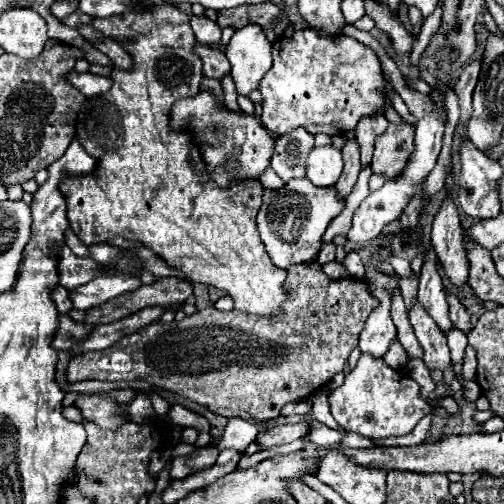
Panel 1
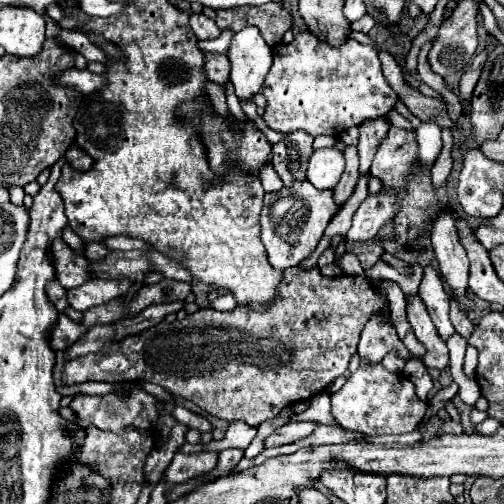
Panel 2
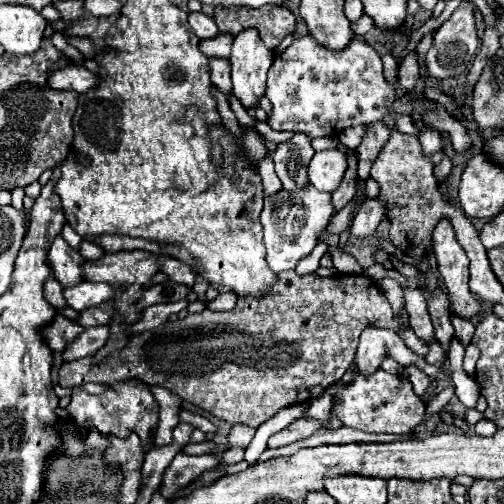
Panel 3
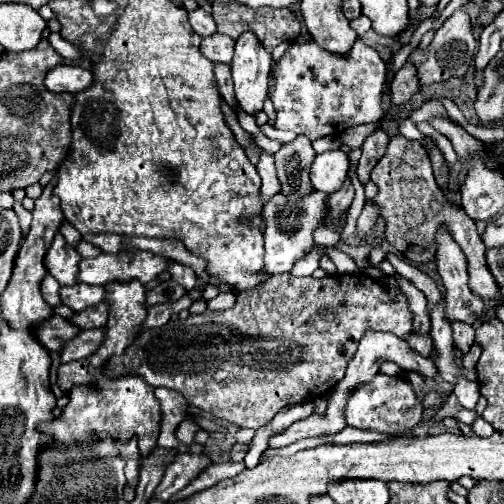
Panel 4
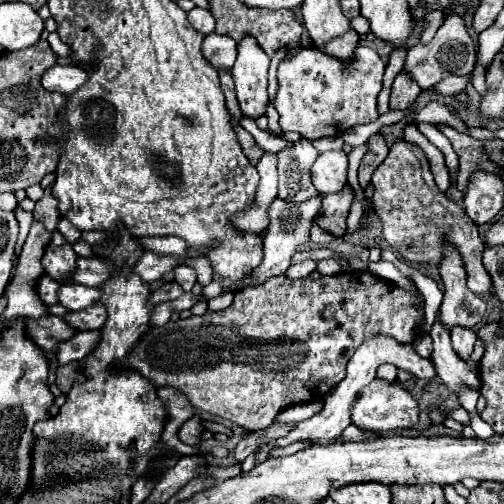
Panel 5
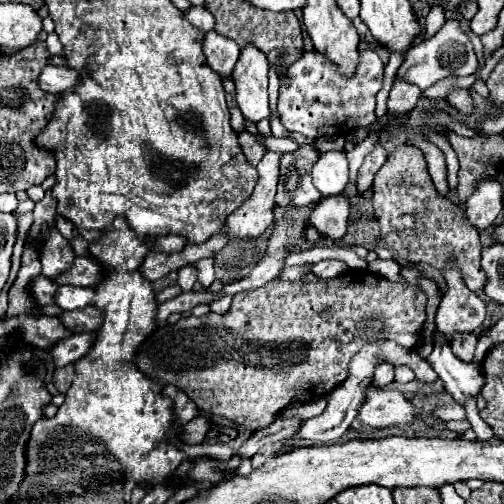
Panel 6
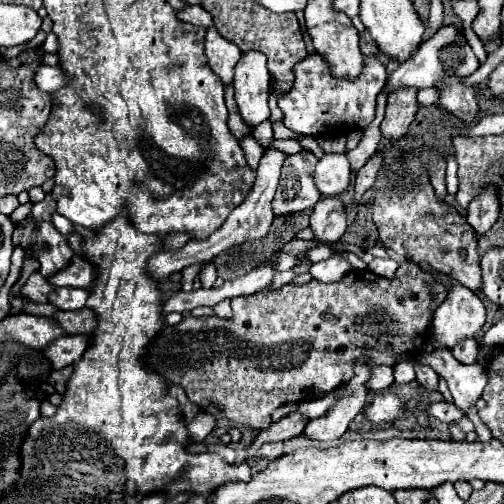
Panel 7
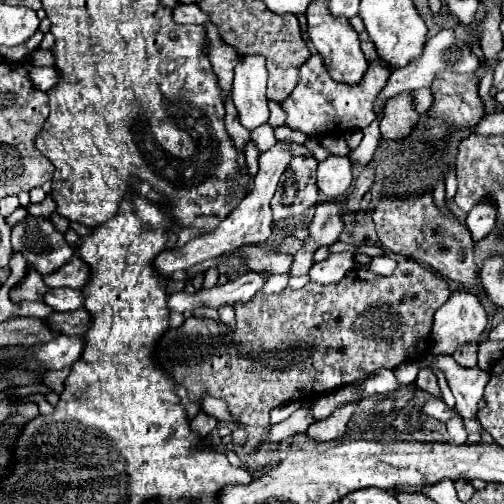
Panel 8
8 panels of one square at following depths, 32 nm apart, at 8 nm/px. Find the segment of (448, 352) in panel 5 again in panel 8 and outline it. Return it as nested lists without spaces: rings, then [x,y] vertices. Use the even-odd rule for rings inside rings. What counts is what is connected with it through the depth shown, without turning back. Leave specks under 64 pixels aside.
[[[426,354],[420,366],[432,366],[444,372],[448,386],[456,398],[456,410],[462,418],[474,418],[478,408],[476,404],[482,400],[484,386],[488,384],[486,370],[474,370],[460,366],[450,354]]]

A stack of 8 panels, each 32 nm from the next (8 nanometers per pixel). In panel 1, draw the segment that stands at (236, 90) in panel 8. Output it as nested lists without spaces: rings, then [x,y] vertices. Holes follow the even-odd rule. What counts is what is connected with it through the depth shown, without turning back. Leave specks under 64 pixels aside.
[[[246,24],[236,30],[226,46],[226,56],[232,64],[232,78],[236,82],[238,94],[250,94],[258,88],[260,78],[272,66],[272,42],[264,36],[260,24]]]

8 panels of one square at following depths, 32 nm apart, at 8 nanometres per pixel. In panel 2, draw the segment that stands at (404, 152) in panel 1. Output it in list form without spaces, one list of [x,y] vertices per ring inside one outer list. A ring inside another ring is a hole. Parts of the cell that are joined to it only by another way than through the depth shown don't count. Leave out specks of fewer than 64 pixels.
[[[390,126],[388,134],[378,144],[370,174],[380,178],[384,186],[400,184],[400,180],[408,176],[408,164],[412,164],[412,160],[416,160],[414,130]]]

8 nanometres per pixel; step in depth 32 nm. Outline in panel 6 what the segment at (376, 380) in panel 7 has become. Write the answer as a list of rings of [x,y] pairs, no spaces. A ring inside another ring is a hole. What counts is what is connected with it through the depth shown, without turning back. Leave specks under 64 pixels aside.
[[[380,364],[374,372],[374,384],[390,384],[390,382],[394,382],[394,366]]]

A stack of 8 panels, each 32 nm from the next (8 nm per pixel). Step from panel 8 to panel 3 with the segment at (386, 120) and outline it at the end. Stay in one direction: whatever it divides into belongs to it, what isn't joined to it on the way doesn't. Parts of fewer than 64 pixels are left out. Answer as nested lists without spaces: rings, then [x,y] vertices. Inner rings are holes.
[[[412,50],[404,62],[400,64],[400,88],[402,90],[396,90],[398,98],[404,96],[404,92],[410,92],[414,90],[414,84],[416,84],[416,78],[418,78],[418,62],[416,62],[416,50]]]

